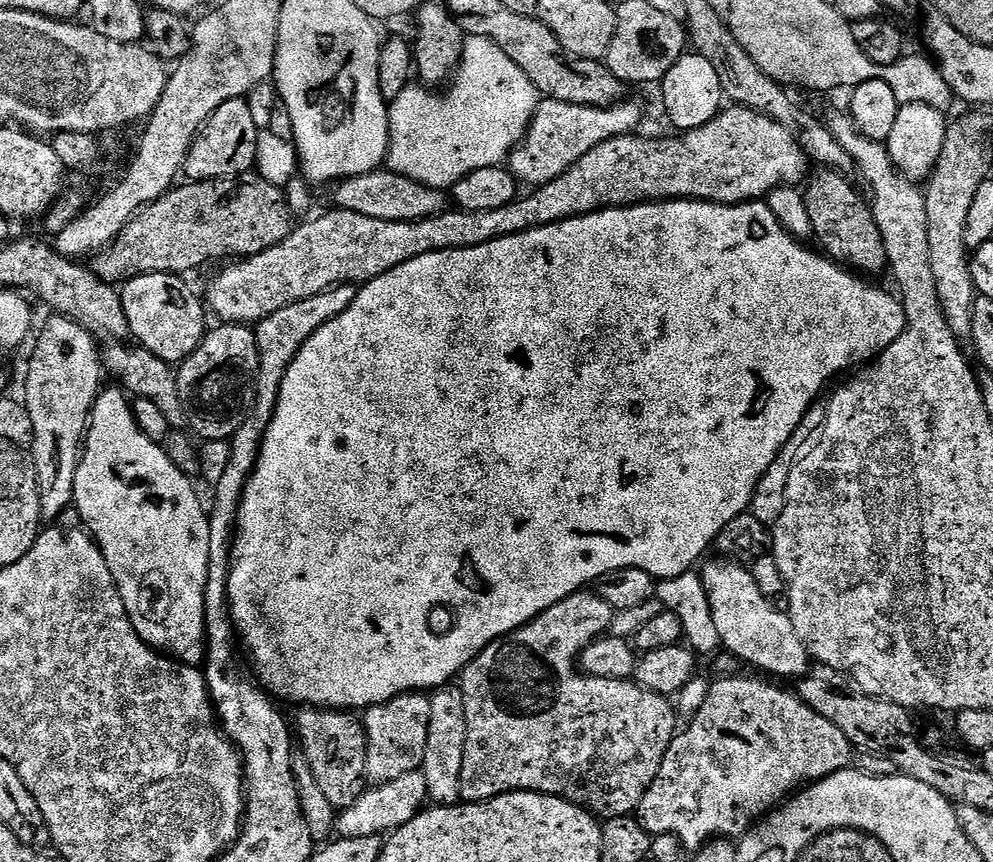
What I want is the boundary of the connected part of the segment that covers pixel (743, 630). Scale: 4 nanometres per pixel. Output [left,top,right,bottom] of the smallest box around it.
[702,558,810,681]

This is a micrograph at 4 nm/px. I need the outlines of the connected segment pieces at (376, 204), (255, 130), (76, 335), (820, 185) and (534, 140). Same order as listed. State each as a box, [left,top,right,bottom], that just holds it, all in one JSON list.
[[331,170,450,222],[184,99,261,181],[22,314,102,522],[803,170,888,278],[506,99,640,186]]

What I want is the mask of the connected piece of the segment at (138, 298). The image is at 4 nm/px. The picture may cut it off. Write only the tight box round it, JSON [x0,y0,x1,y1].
[120,274,206,362]

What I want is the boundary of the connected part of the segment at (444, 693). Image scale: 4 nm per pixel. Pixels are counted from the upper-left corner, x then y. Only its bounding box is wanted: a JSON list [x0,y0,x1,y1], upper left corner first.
[422,686,466,806]

